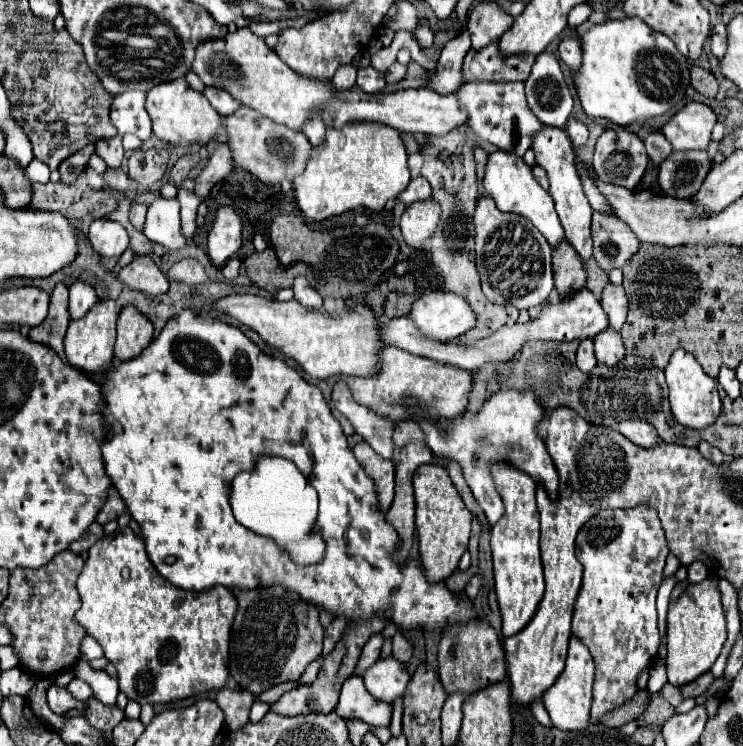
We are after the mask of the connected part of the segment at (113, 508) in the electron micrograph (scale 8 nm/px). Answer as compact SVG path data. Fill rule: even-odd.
M109 488L107 504L101 508L101 512L99 512L99 516L97 516L97 522L103 526L103 524L107 524L107 522L111 522L111 520L117 520L125 510L127 510L127 506L125 506L125 502L123 502L119 490L117 490L117 488Z

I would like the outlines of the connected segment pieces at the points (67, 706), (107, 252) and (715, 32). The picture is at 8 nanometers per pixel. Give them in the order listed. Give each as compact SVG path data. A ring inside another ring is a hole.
M51 684L49 688L47 688L47 692L45 692L45 698L47 698L47 704L49 704L49 708L55 712L55 714L63 714L63 712L69 712L69 710L73 710L73 708L77 708L77 710L85 710L85 702L75 702L73 698L71 698L71 694L67 692L67 688L59 688L57 684Z
M109 218L93 220L89 228L89 242L93 250L99 252L99 256L103 258L113 258L113 256L119 258L129 248L127 230L119 222Z
M715 24L711 30L711 52L721 60L727 52L727 28L725 24Z

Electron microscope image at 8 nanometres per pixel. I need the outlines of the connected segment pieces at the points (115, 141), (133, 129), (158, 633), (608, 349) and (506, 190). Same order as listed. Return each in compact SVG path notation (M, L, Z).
M121 136L115 138L103 138L95 142L95 154L101 156L109 168L119 168L123 160L123 146L121 146Z
M127 90L115 96L111 104L111 122L117 126L121 136L135 134L141 140L149 140L153 136L145 100L147 94L143 90Z
M123 528L117 530L113 536L103 536L101 540L95 542L95 546L89 550L89 558L85 562L85 568L77 580L77 590L81 594L81 608L75 614L75 620L87 630L89 636L93 636L105 656L109 658L109 662L117 668L119 672L119 688L127 694L129 700L143 704L169 704L173 700L179 698L189 698L189 696L199 696L205 692L219 692L221 688L225 688L225 682L229 678L229 638L231 638L231 626L237 614L237 598L233 596L233 592L227 592L227 588L215 588L215 592L183 592L179 588L175 588L173 584L169 584L165 578L159 576L159 572L155 570L155 566L151 564L147 550L145 550L145 540L141 536L137 536L131 528Z
M607 328L607 332L601 332L593 338L595 342L595 356L605 366L615 366L625 356L625 346L621 340L621 334L613 328Z
M505 152L489 154L487 166L485 166L483 188L495 200L497 208L501 208L501 212L515 212L531 220L533 226L547 238L547 242L553 248L557 248L565 240L565 230L555 212L555 202L551 200L551 194L539 186L539 182L531 174L531 166L527 166L519 156L511 156Z

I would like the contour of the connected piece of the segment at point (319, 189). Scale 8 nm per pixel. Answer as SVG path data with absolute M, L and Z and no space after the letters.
M361 122L361 124L343 126L341 130L327 130L327 140L321 146L313 148L313 156L303 176L295 178L293 188L295 188L297 204L301 206L305 216L309 220L325 220L329 216L337 216L355 208L369 208L379 212L381 204L385 204L387 200L395 200L407 188L409 182L411 182L411 172L407 164L405 144L399 132L385 124Z

